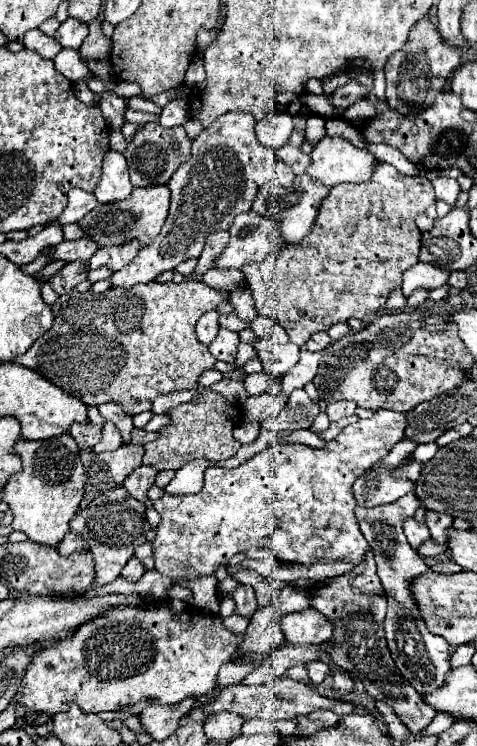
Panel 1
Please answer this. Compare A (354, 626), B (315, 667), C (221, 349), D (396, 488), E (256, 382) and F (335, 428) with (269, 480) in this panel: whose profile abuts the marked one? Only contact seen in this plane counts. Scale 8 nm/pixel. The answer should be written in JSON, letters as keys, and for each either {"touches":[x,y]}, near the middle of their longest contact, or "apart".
{"A":{"touches":[364,559]},"B":"apart","C":"apart","D":{"touches":[353,484]},"E":"apart","F":{"touches":[342,429]}}

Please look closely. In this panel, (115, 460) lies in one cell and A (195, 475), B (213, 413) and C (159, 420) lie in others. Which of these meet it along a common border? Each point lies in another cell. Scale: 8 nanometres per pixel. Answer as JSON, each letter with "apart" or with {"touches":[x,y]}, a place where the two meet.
{"A":"apart","B":{"touches":[143,454]},"C":"apart"}

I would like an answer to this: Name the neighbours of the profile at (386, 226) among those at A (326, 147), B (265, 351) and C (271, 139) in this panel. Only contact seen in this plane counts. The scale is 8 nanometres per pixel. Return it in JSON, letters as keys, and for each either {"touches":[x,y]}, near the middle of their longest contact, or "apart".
{"A":{"touches":[360,181]},"B":{"touches":[295,343]},"C":"apart"}

